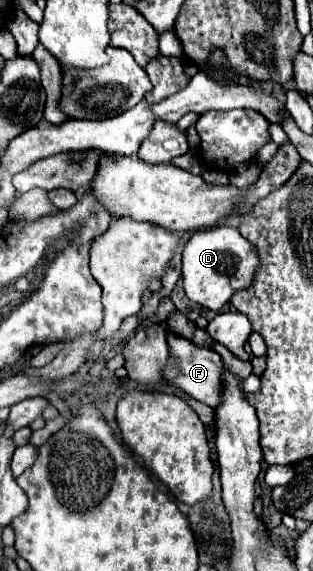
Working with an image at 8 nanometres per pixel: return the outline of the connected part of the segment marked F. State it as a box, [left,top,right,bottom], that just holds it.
[163,334,225,410]

